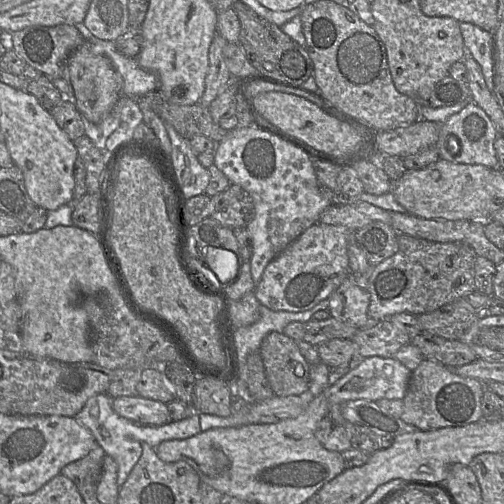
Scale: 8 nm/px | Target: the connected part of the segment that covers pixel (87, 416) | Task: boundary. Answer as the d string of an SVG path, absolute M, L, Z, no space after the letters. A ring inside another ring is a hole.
M107 393L91 397L75 419L87 427L94 435L97 443L118 463L117 483L121 487L142 455L142 443L156 448L163 441L181 440L195 436L201 432L199 414L179 421L173 421L163 426L140 425L118 415L112 407L111 398Z

